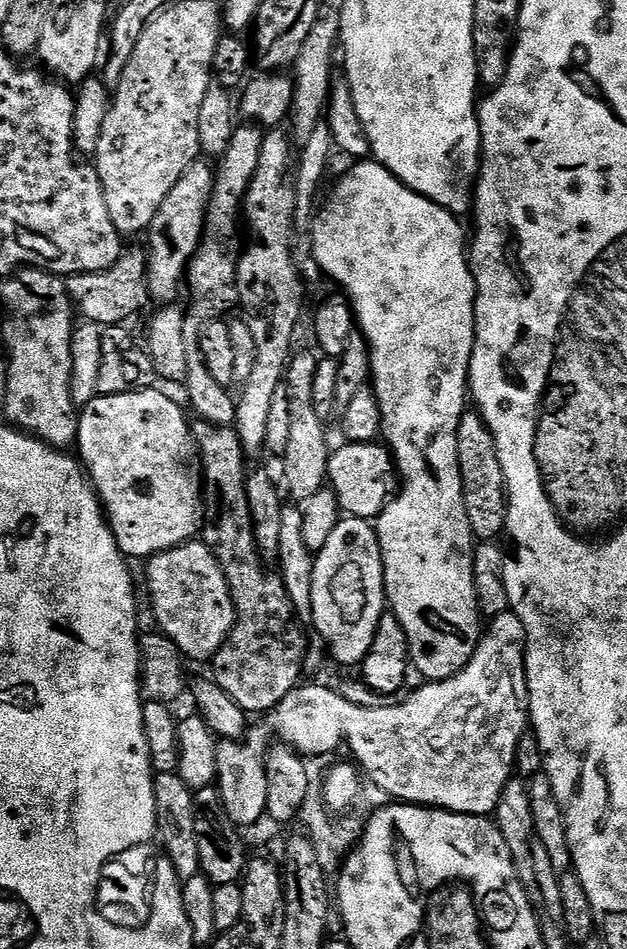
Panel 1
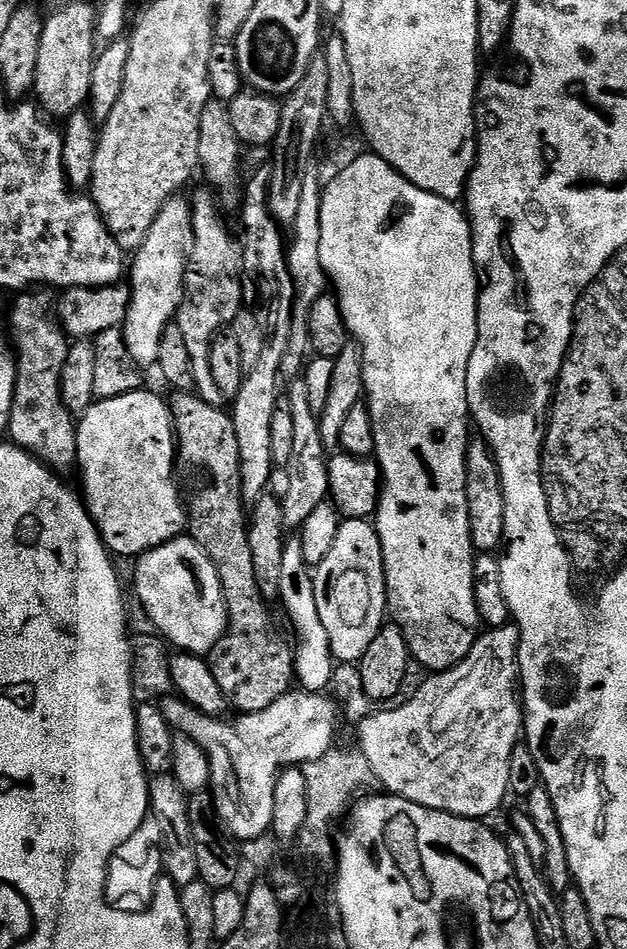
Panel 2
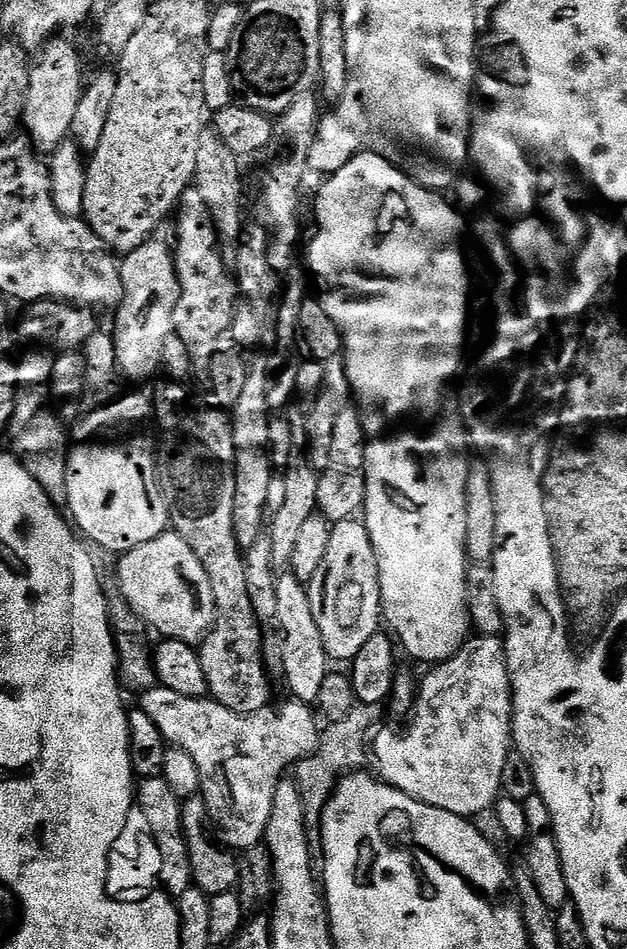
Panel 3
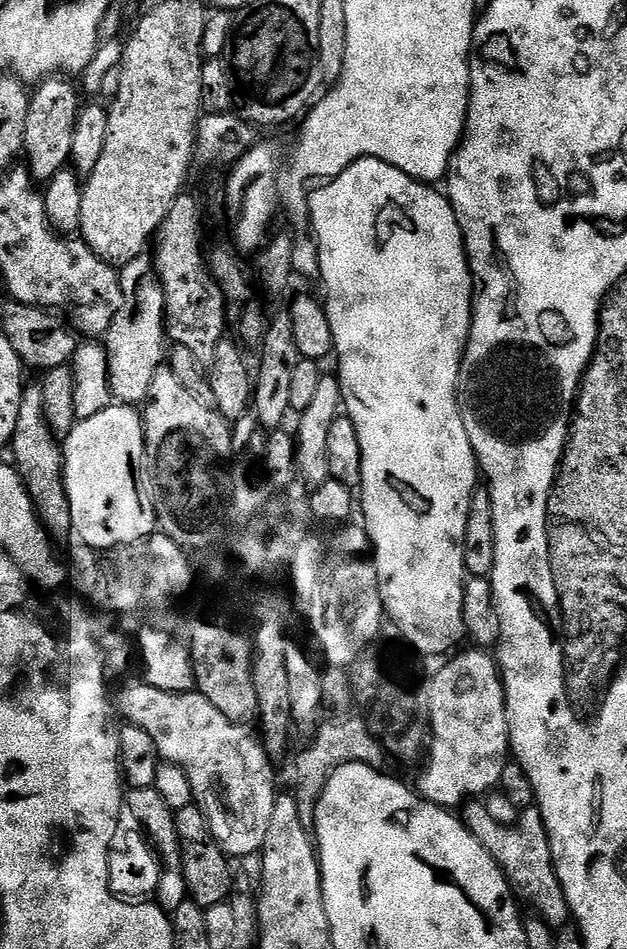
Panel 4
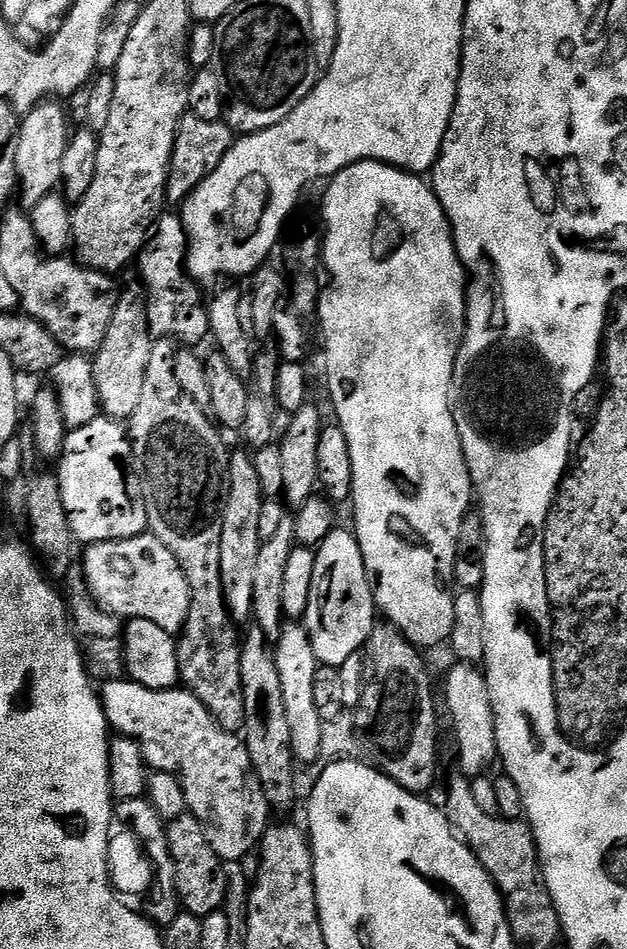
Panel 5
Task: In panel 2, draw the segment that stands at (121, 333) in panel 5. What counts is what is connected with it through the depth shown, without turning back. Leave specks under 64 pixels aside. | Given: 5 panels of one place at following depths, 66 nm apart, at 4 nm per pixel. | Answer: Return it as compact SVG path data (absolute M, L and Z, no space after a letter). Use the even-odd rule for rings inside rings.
M184 194L172 196L162 206L158 218L154 220L154 226L150 226L150 234L146 234L146 242L135 249L130 260L130 287L132 301L128 307L128 313L122 325L122 331L126 338L126 350L130 350L130 358L141 366L155 365L158 358L158 349L162 346L162 334L176 319L176 312L182 306L184 297L184 279L188 269L188 259L194 250L194 222L192 221L192 201Z

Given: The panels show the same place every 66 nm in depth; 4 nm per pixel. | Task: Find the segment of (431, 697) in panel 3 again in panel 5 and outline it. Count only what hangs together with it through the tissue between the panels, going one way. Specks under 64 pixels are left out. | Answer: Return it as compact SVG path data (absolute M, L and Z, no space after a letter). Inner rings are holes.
M463 662L453 663L448 672L442 700L448 703L448 712L456 723L456 744L460 747L460 764L469 777L476 778L495 761L498 756L496 736L496 714L492 709L492 694L488 688L487 675L479 667Z

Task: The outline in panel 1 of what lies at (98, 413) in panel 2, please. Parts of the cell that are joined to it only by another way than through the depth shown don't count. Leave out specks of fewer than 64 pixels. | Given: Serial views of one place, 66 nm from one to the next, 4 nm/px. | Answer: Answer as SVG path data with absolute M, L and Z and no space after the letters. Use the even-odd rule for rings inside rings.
M151 387L113 396L97 394L80 412L78 456L100 498L116 544L128 558L151 558L159 552L187 544L195 537L192 536L195 532L197 535L201 531L204 523L202 465L192 424L166 393L156 391Z

